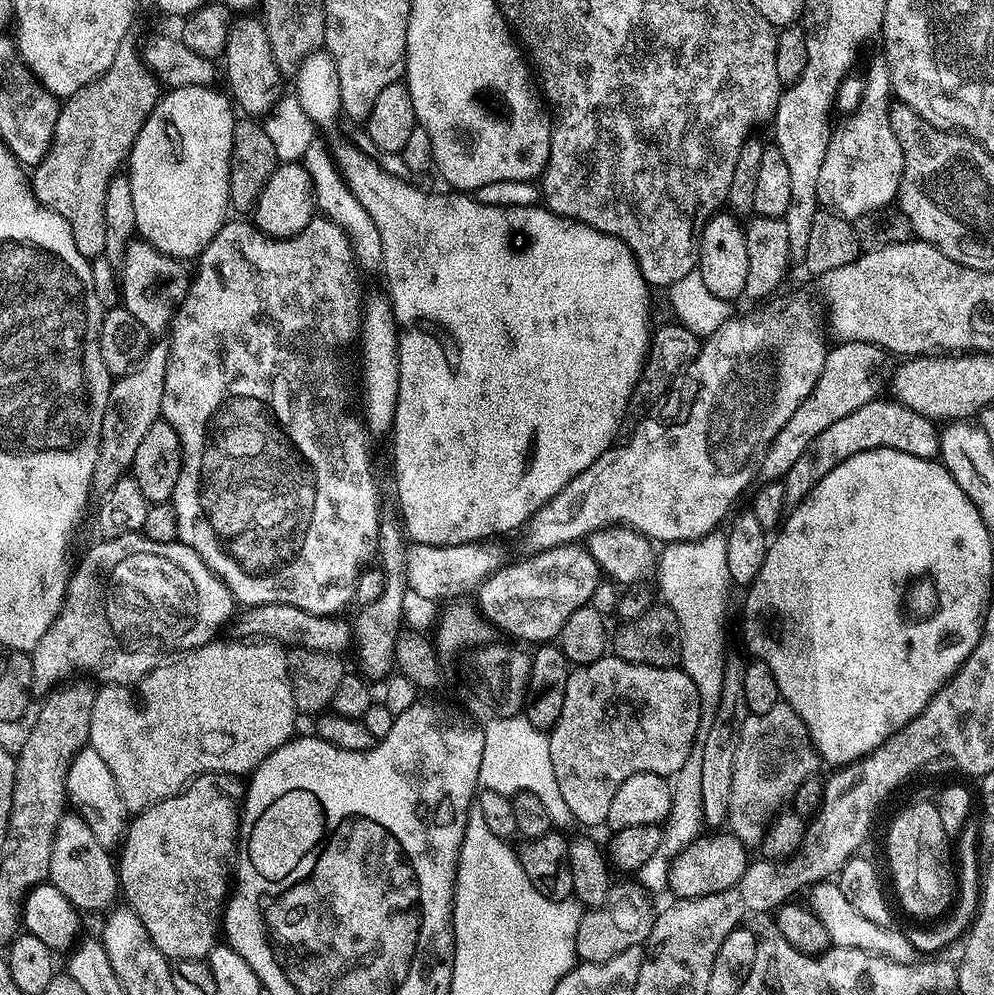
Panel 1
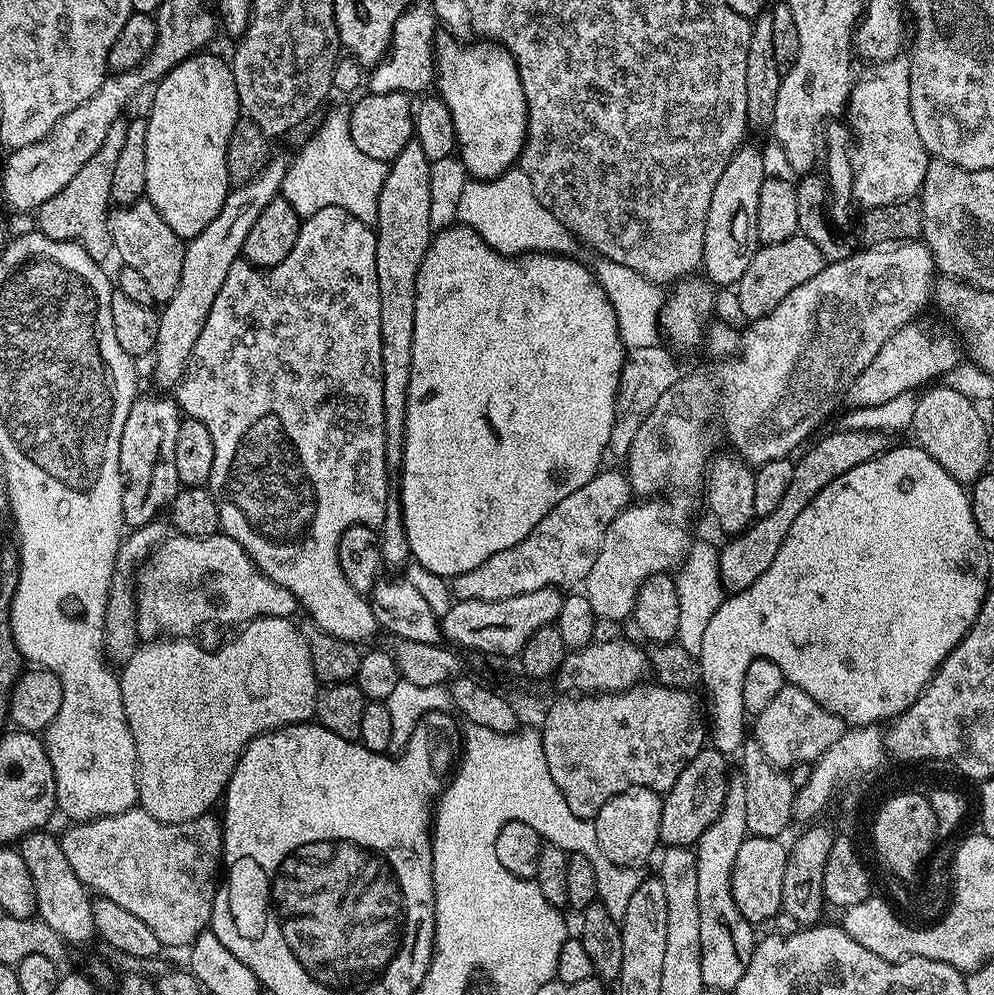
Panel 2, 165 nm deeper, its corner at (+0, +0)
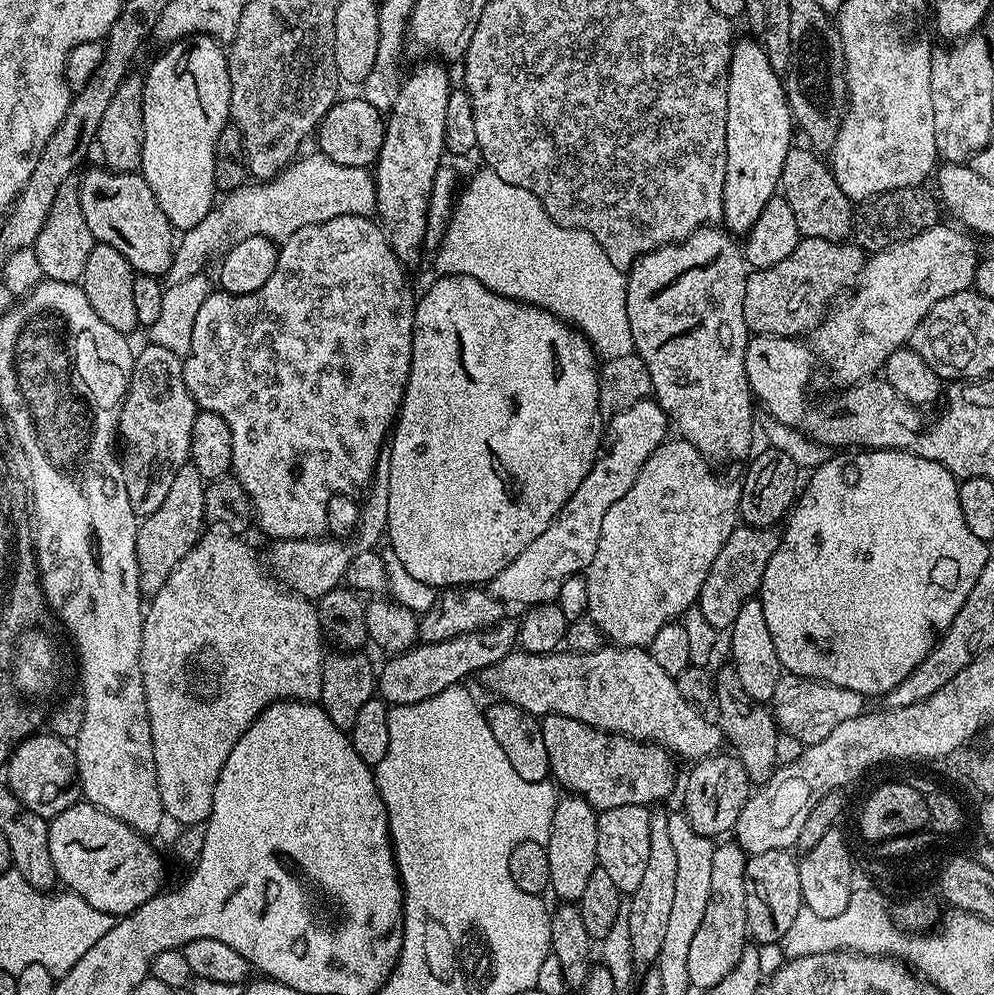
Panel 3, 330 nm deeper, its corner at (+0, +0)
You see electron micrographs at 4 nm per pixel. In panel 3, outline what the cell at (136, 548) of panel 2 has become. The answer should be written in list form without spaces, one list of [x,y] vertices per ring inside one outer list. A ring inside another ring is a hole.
[[[191,462],[184,464],[174,474],[174,483],[166,493],[162,506],[154,510],[154,514],[143,517],[136,530],[136,558],[140,575],[140,591],[151,598],[162,590],[166,578],[190,554],[200,540],[206,528],[204,518],[204,485],[206,481]]]

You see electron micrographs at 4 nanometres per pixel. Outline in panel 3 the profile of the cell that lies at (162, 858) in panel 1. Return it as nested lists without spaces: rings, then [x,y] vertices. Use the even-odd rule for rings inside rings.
[[[87,802],[71,804],[62,814],[51,817],[48,826],[50,838],[50,858],[54,862],[57,881],[67,891],[80,896],[94,910],[102,910],[113,918],[128,916],[138,906],[150,902],[150,898],[157,896],[165,887],[164,864],[156,853],[151,839],[145,838],[139,832],[135,832],[130,826],[102,810],[98,806]]]

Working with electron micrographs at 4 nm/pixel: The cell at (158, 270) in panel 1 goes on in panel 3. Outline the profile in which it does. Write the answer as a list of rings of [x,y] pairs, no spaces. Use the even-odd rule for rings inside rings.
[[[107,167],[92,168],[84,177],[79,177],[80,201],[82,202],[82,215],[86,218],[86,226],[90,226],[93,241],[114,246],[126,262],[130,262],[133,273],[141,276],[163,277],[172,265],[174,251],[174,229],[172,224],[162,214],[162,206],[158,206],[158,198],[154,198],[154,190],[144,180],[143,175],[136,172],[113,172]]]

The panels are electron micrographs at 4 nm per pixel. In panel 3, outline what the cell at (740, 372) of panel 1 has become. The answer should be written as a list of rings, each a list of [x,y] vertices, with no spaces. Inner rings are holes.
[[[937,222],[937,224],[935,224],[930,230],[922,230],[922,234],[914,234],[914,238],[903,240],[894,246],[890,246],[886,252],[871,253],[871,255],[867,257],[864,265],[862,279],[855,285],[854,291],[851,294],[848,294],[853,294],[853,296],[845,295],[843,299],[841,299],[839,303],[837,303],[835,307],[825,315],[824,319],[816,325],[810,336],[811,347],[818,353],[819,359],[821,356],[821,358],[828,363],[829,370],[836,375],[836,380],[840,383],[840,386],[859,384],[860,381],[869,379],[873,374],[879,373],[881,369],[883,369],[886,358],[888,358],[896,348],[905,347],[905,345],[911,341],[914,330],[918,326],[918,322],[922,322],[922,318],[926,318],[926,314],[935,306],[935,304],[942,302],[942,298],[950,298],[950,294],[954,294],[955,292],[967,292],[973,287],[973,285],[975,285],[978,248],[975,248],[975,246],[972,245],[973,237],[971,235],[965,234],[959,227],[951,227],[952,228],[947,228],[947,226],[944,225],[944,222]]]

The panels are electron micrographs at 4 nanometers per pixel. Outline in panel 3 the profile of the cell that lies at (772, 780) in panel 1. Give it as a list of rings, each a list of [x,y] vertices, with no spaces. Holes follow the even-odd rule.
[[[785,674],[780,677],[774,698],[770,701],[770,711],[778,725],[779,731],[793,735],[805,746],[822,742],[842,722],[861,715],[866,708],[866,697],[854,690],[842,686],[824,684],[821,680],[812,680],[808,676]]]

